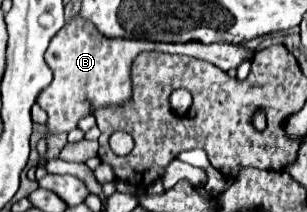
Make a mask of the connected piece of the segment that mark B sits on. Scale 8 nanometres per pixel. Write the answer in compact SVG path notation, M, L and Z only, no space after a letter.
M79 16L71 20L71 24L65 24L61 32L51 40L45 60L49 68L53 70L53 82L41 96L37 98L37 104L49 114L47 130L49 134L57 132L69 132L73 130L81 118L93 114L99 108L117 106L131 98L131 66L133 60L147 50L161 50L169 54L185 54L191 58L207 60L211 64L217 64L221 68L237 68L245 58L251 58L253 52L233 46L233 44L201 44L201 42L187 42L187 44L163 44L163 42L149 42L149 40L105 40L91 24L85 24Z

